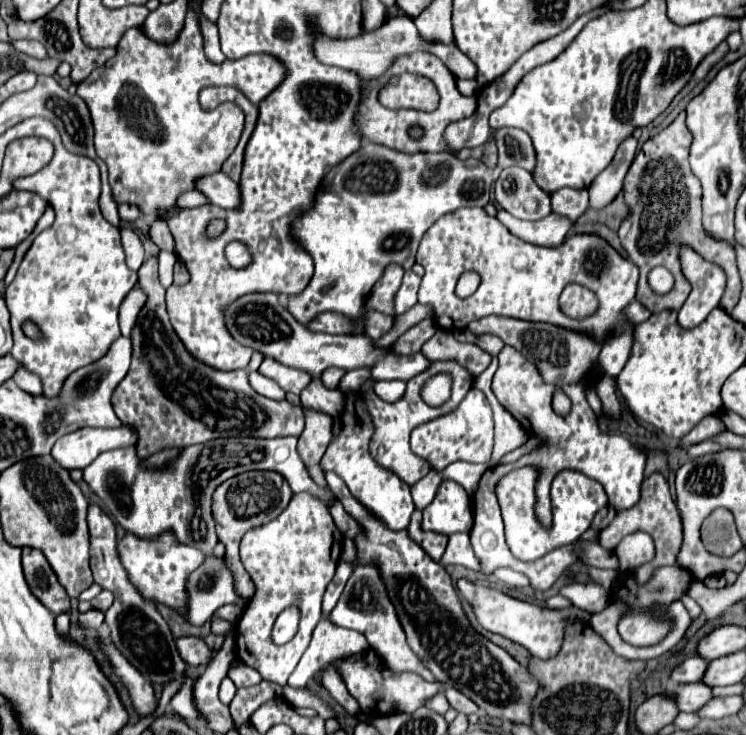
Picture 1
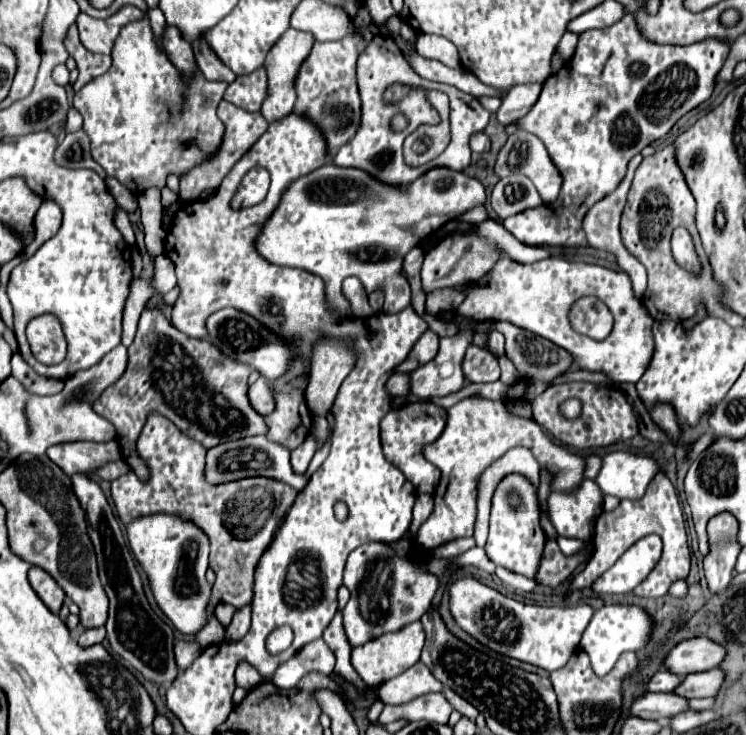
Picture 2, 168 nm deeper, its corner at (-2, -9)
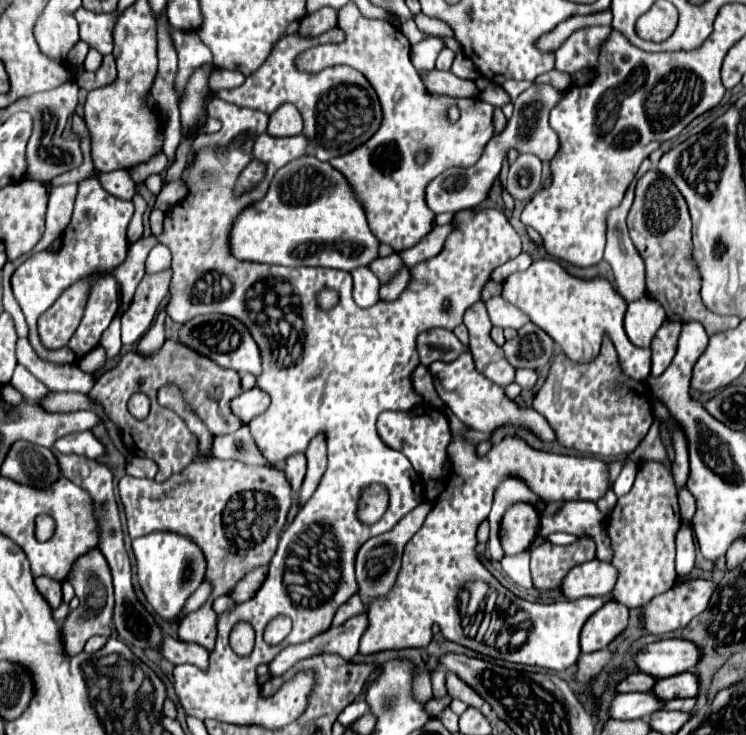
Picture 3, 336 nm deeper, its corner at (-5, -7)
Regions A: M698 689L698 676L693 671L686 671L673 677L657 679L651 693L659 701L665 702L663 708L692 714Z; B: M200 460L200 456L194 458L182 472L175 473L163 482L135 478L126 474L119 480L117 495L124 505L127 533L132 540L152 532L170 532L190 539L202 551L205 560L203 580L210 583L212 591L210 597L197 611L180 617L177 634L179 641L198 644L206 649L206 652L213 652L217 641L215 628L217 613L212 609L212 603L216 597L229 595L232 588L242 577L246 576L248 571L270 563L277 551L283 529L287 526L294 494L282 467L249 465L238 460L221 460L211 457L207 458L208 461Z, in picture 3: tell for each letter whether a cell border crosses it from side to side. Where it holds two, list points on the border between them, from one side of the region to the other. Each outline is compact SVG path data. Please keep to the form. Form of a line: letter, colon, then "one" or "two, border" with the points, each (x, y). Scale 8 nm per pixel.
A: two, border (694, 698), (674, 698), (665, 702)
B: one

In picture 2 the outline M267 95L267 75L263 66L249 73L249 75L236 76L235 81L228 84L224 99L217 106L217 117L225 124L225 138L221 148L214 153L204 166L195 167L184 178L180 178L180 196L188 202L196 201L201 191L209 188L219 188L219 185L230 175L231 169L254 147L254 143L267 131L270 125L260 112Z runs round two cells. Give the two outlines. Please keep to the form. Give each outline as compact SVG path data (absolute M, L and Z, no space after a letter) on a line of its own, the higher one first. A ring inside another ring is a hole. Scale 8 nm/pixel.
M262 66L249 75L236 76L235 81L228 84L224 98L244 111L260 112L266 95L267 75Z
M225 98L219 102L216 113L220 121L225 124L225 138L221 148L214 153L214 156L204 166L195 167L190 174L180 178L180 196L188 202L196 201L198 195L205 189L219 188L227 175L230 175L233 166L245 155L245 152L254 147L254 143L260 139L270 125L262 112L244 111L244 109L236 107Z

